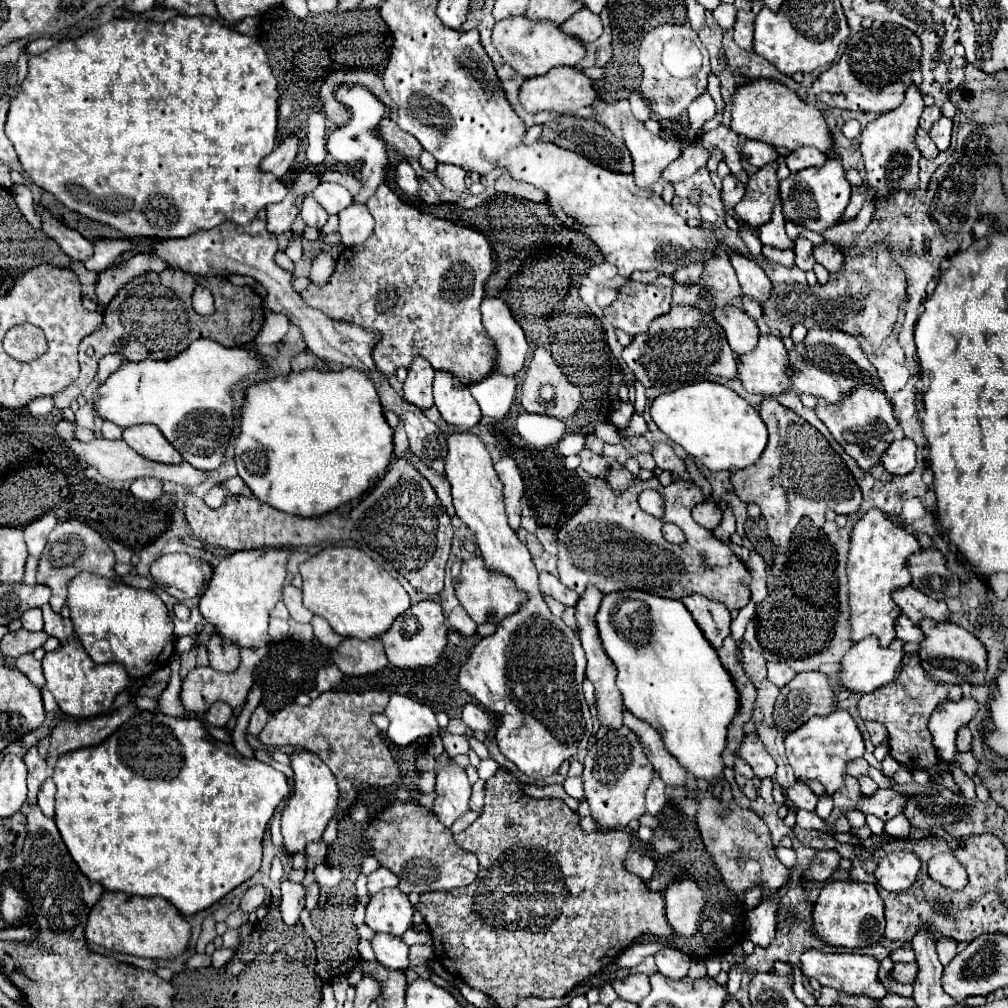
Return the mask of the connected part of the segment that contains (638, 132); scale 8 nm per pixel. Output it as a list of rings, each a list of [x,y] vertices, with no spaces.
[[[634,115],[622,119],[622,139],[634,159],[634,179],[638,187],[652,187],[666,165],[680,157],[680,145],[676,139],[660,139]]]

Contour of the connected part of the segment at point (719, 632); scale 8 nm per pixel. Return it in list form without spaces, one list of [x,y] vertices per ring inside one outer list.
[[[686,595],[682,599],[708,643],[718,651],[724,639],[730,635],[730,609],[720,601],[710,601],[702,595]]]

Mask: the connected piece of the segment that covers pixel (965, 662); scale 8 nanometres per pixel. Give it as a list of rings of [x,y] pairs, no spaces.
[[[922,619],[920,629],[924,633],[924,641],[920,643],[920,663],[924,667],[924,671],[942,683],[956,683],[960,685],[962,681],[968,681],[972,685],[984,683],[984,675],[986,675],[986,649],[984,645],[972,635],[968,633],[964,627],[952,623],[952,621],[932,621],[932,619]]]

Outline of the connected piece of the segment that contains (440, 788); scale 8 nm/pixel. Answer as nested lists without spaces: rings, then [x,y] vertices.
[[[450,761],[448,765],[442,765],[436,775],[436,803],[432,807],[432,813],[450,827],[460,815],[468,811],[468,799],[470,799],[470,781],[466,777],[466,769]]]

